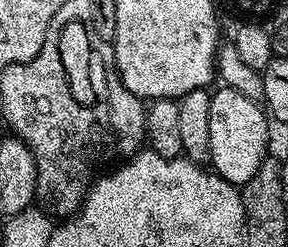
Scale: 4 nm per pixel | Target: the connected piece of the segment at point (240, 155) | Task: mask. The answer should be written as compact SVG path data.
M225 85L219 88L218 92L215 90L211 94L208 109L209 162L219 177L235 185L241 185L257 173L263 159L267 158L268 115L255 100L249 99L243 93L238 93Z

